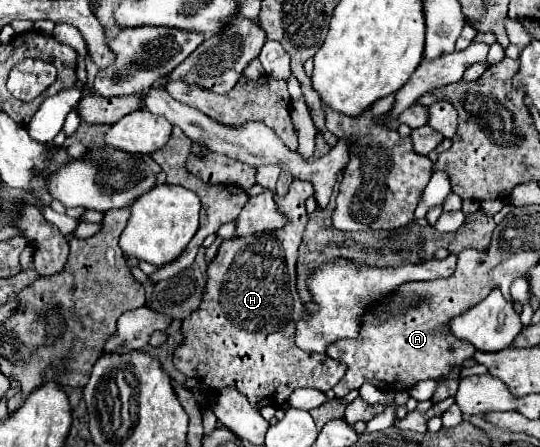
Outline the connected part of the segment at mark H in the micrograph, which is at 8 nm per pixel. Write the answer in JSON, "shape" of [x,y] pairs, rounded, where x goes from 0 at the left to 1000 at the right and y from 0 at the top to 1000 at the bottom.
{"shape":[[[544,403],[539,434],[517,438],[513,461],[535,488],[531,506],[509,519],[480,519],[457,532],[417,537],[383,600],[383,640],[372,667],[372,685],[339,716],[339,770],[324,783],[320,814],[346,846],[369,846],[383,868],[387,886],[398,886],[402,872],[417,864],[439,868],[469,913],[506,908],[520,913],[543,872],[550,868],[587,868],[613,872],[639,837],[639,814],[609,801],[606,792],[565,787],[546,770],[546,729],[554,716],[569,716],[569,689],[550,653],[550,559],[557,528],[570,497],[565,452],[580,434],[580,416],[569,405]]]}

